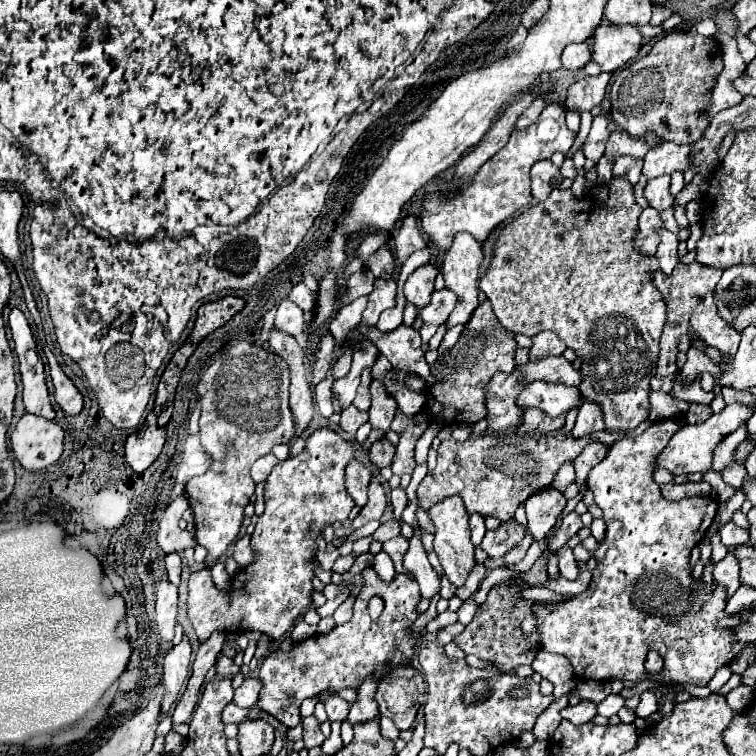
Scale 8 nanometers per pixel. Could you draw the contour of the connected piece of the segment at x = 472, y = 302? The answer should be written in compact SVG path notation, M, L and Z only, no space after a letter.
M459 232L453 240L453 246L443 258L441 272L445 276L445 286L453 290L459 298L455 310L445 322L445 328L453 328L457 324L465 326L471 320L473 310L479 306L479 268L483 262L481 244L473 240L467 232Z

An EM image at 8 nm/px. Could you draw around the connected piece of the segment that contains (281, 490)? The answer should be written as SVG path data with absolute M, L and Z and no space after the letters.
M321 428L315 434L307 438L307 446L301 454L279 462L275 470L265 480L265 512L259 516L255 524L255 532L251 536L251 544L257 550L257 560L243 568L231 582L231 590L221 592L215 588L211 580L211 572L207 568L197 570L189 578L189 618L191 624L199 636L201 642L205 642L215 630L225 632L249 632L259 630L267 634L273 640L279 640L285 636L287 630L293 628L295 618L311 608L311 590L313 590L313 554L315 554L315 538L319 532L323 532L329 524L335 524L339 520L347 520L351 508L355 502L345 492L343 486L343 470L345 464L355 458L355 448L351 442L345 442L339 438L337 432L329 428Z

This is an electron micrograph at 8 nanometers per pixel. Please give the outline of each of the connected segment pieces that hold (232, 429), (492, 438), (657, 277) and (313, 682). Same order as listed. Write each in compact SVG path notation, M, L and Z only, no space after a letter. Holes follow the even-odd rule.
M237 342L229 348L225 362L213 362L205 376L199 382L199 396L201 396L201 444L213 456L211 468L203 474L193 478L187 484L187 496L191 498L193 514L195 514L195 534L197 542L207 548L207 566L215 564L221 556L227 554L227 548L237 540L243 510L249 504L251 494L255 492L255 482L249 474L253 462L271 452L275 444L287 444L293 436L293 420L289 410L289 368L281 356L273 354L263 346L255 346L249 342ZM233 440L233 448L227 450L225 444Z
M555 430L549 434L529 432L519 436L517 432L507 434L483 434L469 436L465 442L453 438L443 440L437 448L437 466L423 478L417 488L419 506L429 512L435 504L449 496L461 496L467 514L479 512L481 516L495 516L501 522L513 520L515 510L525 504L529 496L551 486L557 470L565 462L573 462L589 442L601 442L613 446L623 438L623 432L593 432L585 438L573 438L571 432Z
M677 264L677 268L673 270L673 276L665 276L663 272L655 272L653 280L657 290L663 296L663 302L667 306L667 322L663 328L663 336L661 336L661 352L659 352L659 364L657 364L657 376L665 378L677 372L677 364L675 364L675 356L677 356L677 340L683 334L697 334L701 340L707 340L709 346L721 350L723 354L733 354L739 346L739 334L735 328L729 328L729 324L725 324L725 320L721 320L717 316L717 308L713 304L713 288L717 286L721 278L721 270L719 268L705 268L703 264Z
M371 566L363 570L363 578L365 586L361 588L353 604L353 616L347 624L335 626L329 634L315 634L303 642L297 642L289 652L275 650L267 658L263 658L259 668L263 690L257 706L287 728L295 728L301 722L299 706L305 698L347 686L357 688L369 674L377 674L379 678L383 678L411 660L413 648L419 638L417 634L409 632L409 626L419 616L419 584L405 574L397 574L391 582L383 582ZM373 596L381 596L385 602L385 608L375 622L367 616L367 602Z

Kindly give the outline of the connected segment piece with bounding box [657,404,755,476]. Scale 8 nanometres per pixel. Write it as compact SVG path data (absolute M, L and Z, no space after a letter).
M729 404L729 406L725 406L723 412L713 414L703 424L685 424L685 426L681 426L681 430L677 430L675 436L669 440L665 452L661 452L659 462L657 462L659 468L669 470L673 476L695 474L695 472L701 472L703 474L703 472L707 472L711 468L711 462L713 462L713 450L715 450L715 446L725 436L729 436L731 432L735 432L739 426L747 424L747 420L753 416L753 412L755 412L755 406Z

